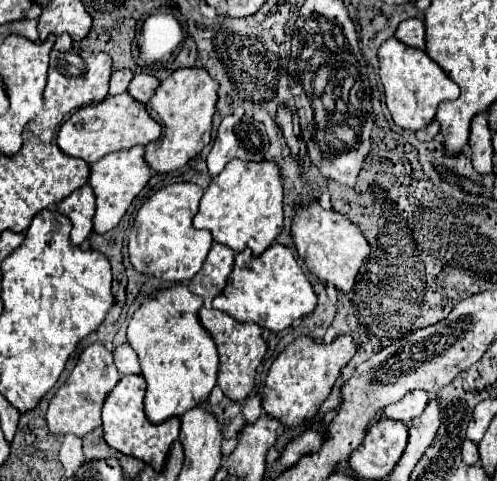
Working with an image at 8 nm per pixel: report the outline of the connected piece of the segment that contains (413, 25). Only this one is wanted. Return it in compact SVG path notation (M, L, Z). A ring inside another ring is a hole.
M406 19L398 25L396 35L382 43L378 49L380 61L380 81L384 87L386 107L392 115L392 121L408 131L418 131L430 125L436 117L438 103L446 99L456 99L460 95L458 85L434 63L424 51L424 23L422 19ZM406 43L406 45L404 45ZM410 45L410 47L408 47Z

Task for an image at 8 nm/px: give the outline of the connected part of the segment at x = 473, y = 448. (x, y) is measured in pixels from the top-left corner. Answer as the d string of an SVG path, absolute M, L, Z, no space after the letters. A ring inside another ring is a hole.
M464 441L462 445L462 461L466 465L478 465L478 445L472 441Z

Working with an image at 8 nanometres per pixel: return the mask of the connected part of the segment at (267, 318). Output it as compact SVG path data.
M280 243L270 245L260 257L252 257L250 249L240 251L224 291L212 301L218 311L232 315L236 321L256 323L270 331L282 331L296 319L310 315L316 309L316 303L318 297L312 289L312 283L294 259L294 253Z

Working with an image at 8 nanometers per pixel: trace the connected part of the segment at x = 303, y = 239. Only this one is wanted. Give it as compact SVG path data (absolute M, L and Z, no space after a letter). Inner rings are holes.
M318 201L302 207L294 207L292 219L292 239L298 249L298 255L306 261L308 271L316 275L322 283L334 283L336 289L348 293L354 287L354 279L362 263L370 255L370 245L366 243L360 229L350 223L342 213L334 209L322 209Z

